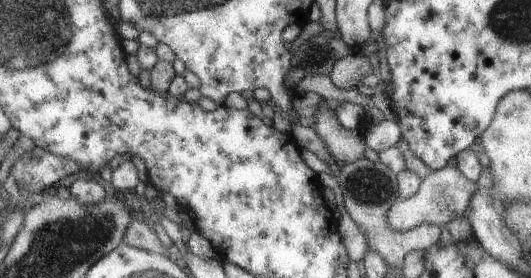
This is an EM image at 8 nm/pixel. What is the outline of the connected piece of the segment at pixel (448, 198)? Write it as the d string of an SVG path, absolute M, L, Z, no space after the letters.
M444 166L422 179L419 190L406 199L398 201L388 210L386 225L396 232L407 232L421 224L432 224L442 227L454 218L460 218L470 203L472 194L478 190L478 180L468 179L457 167Z

